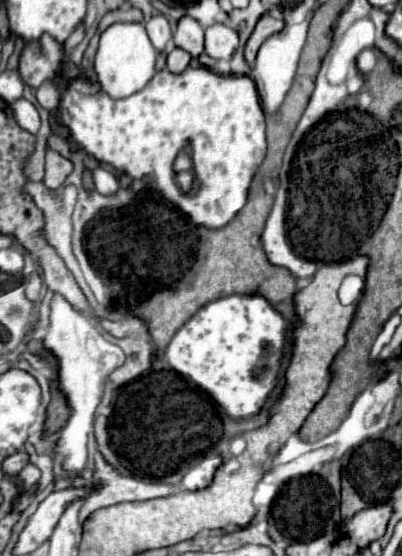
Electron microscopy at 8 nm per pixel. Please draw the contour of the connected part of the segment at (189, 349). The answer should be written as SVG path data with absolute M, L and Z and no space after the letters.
M231 295L217 299L201 307L171 339L165 349L167 363L181 373L183 377L195 381L201 389L205 389L233 419L247 419L261 411L269 393L275 387L275 379L279 373L283 343L285 343L285 327L287 321L277 313L267 299L261 295Z

